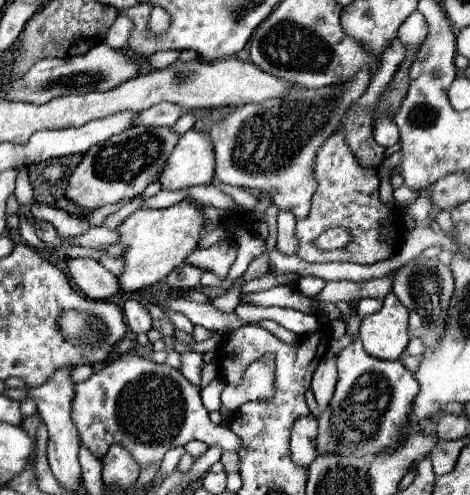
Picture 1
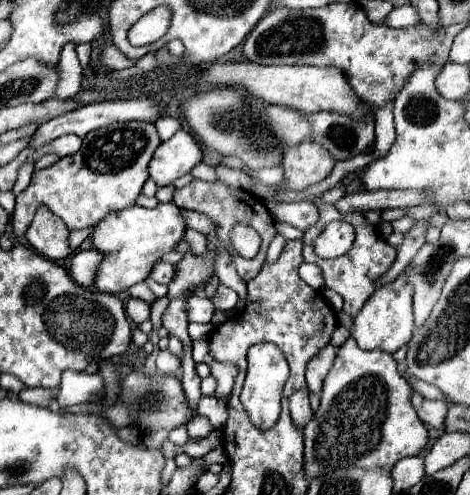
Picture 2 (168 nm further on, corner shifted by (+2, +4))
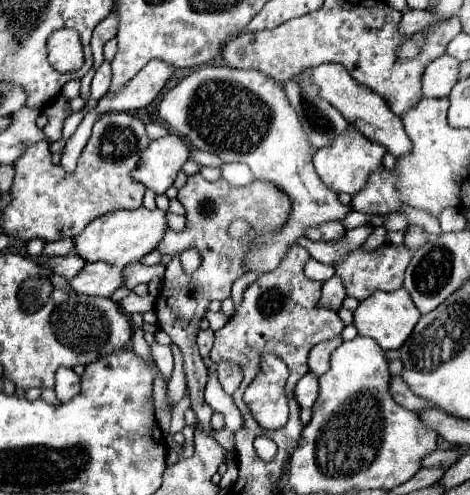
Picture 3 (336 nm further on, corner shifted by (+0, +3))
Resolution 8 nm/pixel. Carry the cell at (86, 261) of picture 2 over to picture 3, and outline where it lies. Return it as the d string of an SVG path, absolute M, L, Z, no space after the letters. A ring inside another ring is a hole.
M70 252L68 256L56 256L56 258L48 258L44 262L44 266L48 270L54 270L56 274L64 276L64 278L74 278L82 268L84 268L84 258L80 258L76 252Z

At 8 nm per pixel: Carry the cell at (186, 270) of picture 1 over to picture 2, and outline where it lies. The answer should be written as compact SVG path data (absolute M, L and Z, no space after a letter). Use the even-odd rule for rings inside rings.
M162 261L156 263L156 267L152 269L150 277L152 277L154 281L162 283L162 285L168 285L168 283L172 281L172 277L174 277L174 265L170 265L170 263L162 263Z

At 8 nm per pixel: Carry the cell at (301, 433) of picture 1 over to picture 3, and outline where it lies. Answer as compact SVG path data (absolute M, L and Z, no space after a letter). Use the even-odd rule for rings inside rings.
M306 374L294 388L294 400L300 408L312 408L318 398L318 378L314 374Z

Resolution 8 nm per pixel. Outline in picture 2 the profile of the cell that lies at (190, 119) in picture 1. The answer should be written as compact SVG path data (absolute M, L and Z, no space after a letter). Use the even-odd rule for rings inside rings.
M160 117L160 121L154 123L154 127L158 131L158 137L162 141L166 141L166 139L170 139L182 127L182 121L174 119L174 117Z

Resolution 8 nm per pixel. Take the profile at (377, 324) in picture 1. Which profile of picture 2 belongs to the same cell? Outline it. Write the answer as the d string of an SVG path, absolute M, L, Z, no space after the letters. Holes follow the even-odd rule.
M400 273L398 279L390 285L382 285L374 291L374 295L366 301L360 313L354 317L352 337L362 349L382 349L386 353L394 353L410 341L414 331L414 313L412 313L412 287L408 283L406 273Z

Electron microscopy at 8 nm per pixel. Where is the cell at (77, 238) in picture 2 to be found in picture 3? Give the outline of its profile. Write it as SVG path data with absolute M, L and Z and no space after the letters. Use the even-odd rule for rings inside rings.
M62 238L58 242L48 242L44 248L44 256L66 256L74 248L72 238Z

